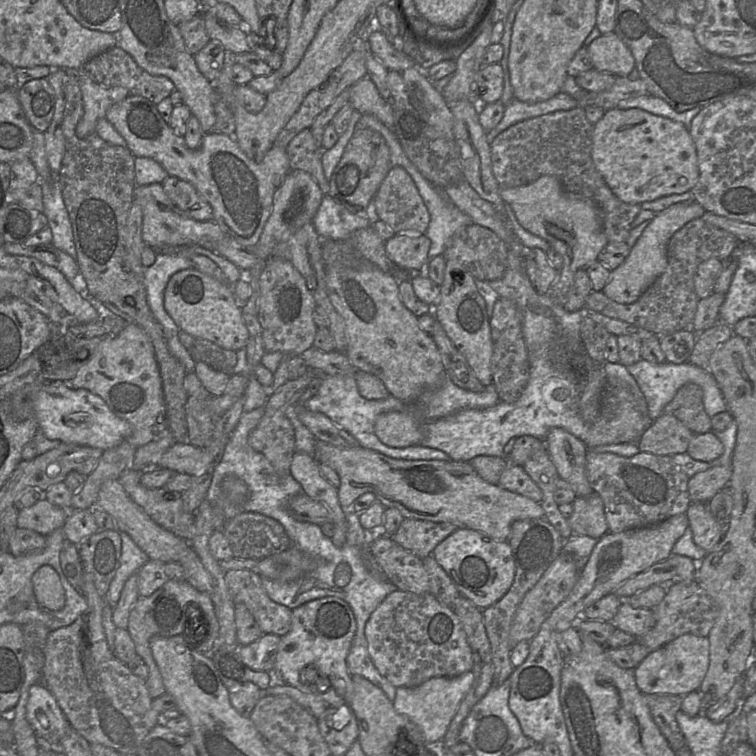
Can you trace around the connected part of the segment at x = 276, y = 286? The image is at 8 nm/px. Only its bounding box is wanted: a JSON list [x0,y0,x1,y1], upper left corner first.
[258,259,319,356]

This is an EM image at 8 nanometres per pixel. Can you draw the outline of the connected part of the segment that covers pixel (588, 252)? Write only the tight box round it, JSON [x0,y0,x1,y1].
[499,175,608,306]

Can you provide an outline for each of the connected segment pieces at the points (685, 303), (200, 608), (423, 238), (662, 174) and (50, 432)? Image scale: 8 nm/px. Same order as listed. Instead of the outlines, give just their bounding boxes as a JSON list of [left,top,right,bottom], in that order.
[[585,217,739,336],[127,579,220,699],[385,233,431,272],[591,108,699,204],[33,381,132,451]]

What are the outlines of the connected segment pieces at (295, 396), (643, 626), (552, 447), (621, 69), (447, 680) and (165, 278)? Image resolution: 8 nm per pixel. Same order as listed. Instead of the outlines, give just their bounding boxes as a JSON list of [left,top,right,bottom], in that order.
[[249,369,320,479],[612,599,656,638],[545,428,594,497],[587,32,635,76],[393,670,474,746],[143,252,196,372]]

